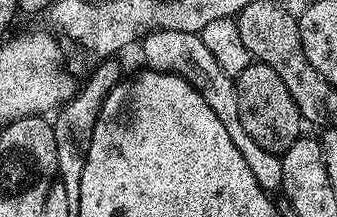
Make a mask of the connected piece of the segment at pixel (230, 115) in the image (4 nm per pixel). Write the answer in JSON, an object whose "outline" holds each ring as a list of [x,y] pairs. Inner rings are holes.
{"outline":[[[156,29],[153,33],[146,34],[140,42],[142,57],[145,64],[151,69],[161,73],[174,73],[178,77],[184,78],[189,85],[216,111],[220,123],[228,127],[228,135],[232,135],[232,143],[240,150],[240,155],[244,155],[244,163],[252,170],[252,176],[256,178],[256,183],[267,191],[278,191],[282,188],[282,159],[281,156],[272,151],[266,151],[259,144],[254,143],[240,121],[240,106],[238,104],[237,87],[235,78],[227,75],[224,67],[216,63],[216,58],[212,56],[212,51],[204,47],[201,36],[188,31],[170,31],[168,29]],[[275,189],[275,190],[274,190]]]}

